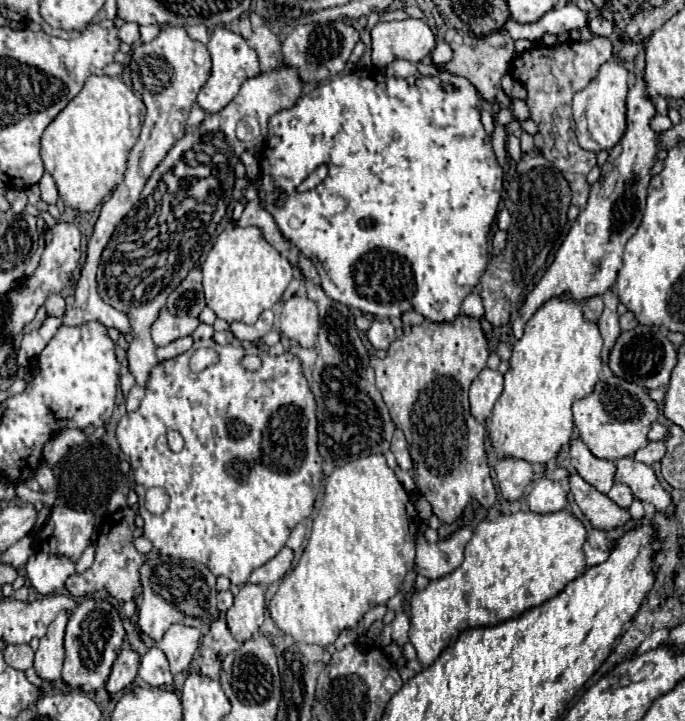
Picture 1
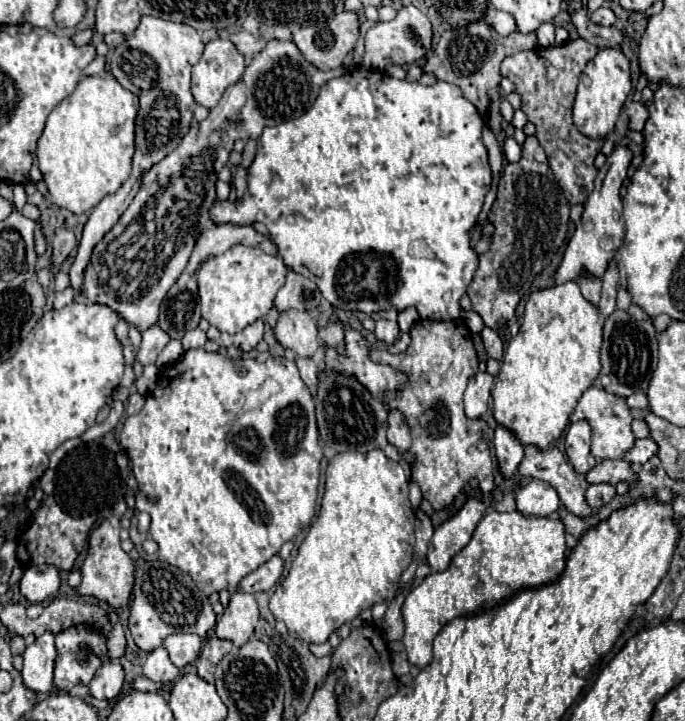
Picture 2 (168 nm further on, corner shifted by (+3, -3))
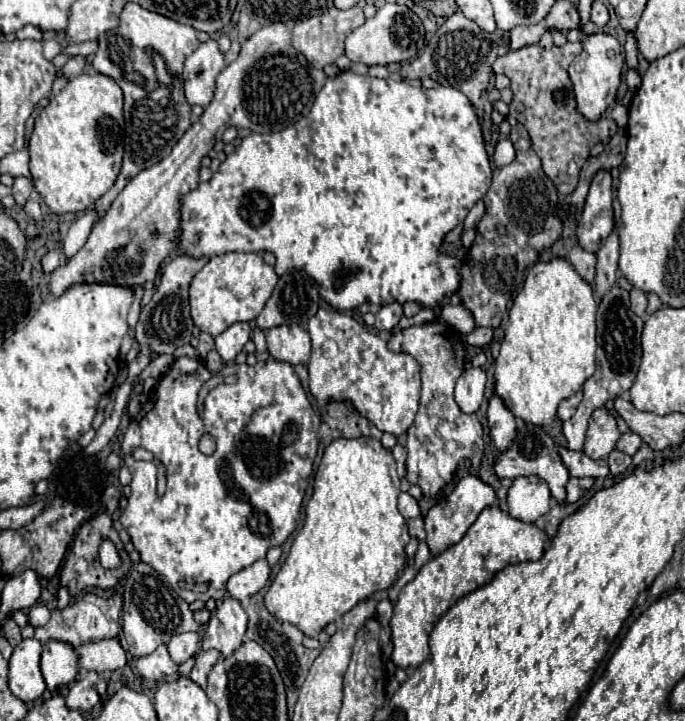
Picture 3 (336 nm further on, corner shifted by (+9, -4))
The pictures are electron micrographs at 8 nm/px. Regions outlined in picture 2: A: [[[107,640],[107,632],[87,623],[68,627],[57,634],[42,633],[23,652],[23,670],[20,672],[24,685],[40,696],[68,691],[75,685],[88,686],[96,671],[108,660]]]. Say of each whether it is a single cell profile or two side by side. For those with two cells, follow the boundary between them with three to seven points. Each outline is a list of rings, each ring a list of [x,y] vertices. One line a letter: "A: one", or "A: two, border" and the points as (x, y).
A: two, border (56, 634), (54, 639), (56, 658), (53, 670), (53, 687), (55, 690)

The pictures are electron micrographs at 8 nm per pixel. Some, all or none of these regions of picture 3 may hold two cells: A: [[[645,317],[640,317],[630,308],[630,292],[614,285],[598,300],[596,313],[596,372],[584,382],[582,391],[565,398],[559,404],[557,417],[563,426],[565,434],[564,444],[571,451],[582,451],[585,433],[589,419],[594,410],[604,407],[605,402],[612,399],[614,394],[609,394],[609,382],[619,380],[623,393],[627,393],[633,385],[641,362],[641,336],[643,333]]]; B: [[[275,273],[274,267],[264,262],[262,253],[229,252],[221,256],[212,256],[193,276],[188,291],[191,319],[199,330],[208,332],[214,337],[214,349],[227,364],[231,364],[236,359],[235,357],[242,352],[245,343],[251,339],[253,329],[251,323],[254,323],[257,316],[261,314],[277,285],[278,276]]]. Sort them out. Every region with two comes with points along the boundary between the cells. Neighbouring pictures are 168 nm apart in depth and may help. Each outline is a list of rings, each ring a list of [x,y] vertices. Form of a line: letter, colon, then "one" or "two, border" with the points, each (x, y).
A: two, border (582, 391), (580, 402), (575, 407), (572, 415), (560, 422)
B: two, border (250, 323), (235, 321), (214, 337)

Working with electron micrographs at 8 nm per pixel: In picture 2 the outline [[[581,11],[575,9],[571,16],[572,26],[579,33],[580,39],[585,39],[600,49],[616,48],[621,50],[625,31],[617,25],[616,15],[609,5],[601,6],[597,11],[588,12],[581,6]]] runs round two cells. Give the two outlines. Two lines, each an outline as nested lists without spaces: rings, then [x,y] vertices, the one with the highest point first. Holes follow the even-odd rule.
[[[609,5],[601,6],[597,11],[588,12],[588,17],[592,23],[597,25],[605,27],[617,25],[616,15],[612,9],[609,8]]]
[[[581,7],[581,11],[578,11],[578,8],[575,9],[574,14],[570,18],[572,20],[572,26],[579,33],[579,38],[585,39],[585,41],[589,41],[593,45],[597,45],[600,49],[616,48],[617,50],[621,50],[625,34],[623,27],[619,25],[605,27],[592,23],[589,20],[586,7]]]

